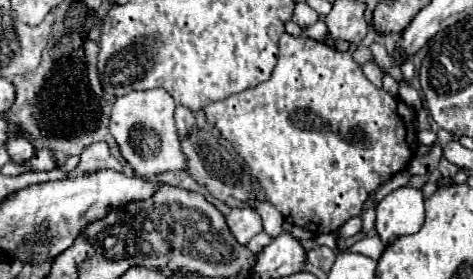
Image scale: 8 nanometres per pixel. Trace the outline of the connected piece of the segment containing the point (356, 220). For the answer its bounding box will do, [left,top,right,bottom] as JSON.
[336,217,362,239]

